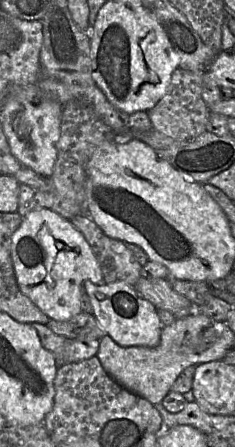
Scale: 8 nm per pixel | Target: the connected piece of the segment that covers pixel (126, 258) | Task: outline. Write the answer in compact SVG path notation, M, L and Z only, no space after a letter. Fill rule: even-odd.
M88 214L75 216L70 221L91 246L104 282L123 281L134 287L142 276L142 265L128 249L127 243L107 236Z

